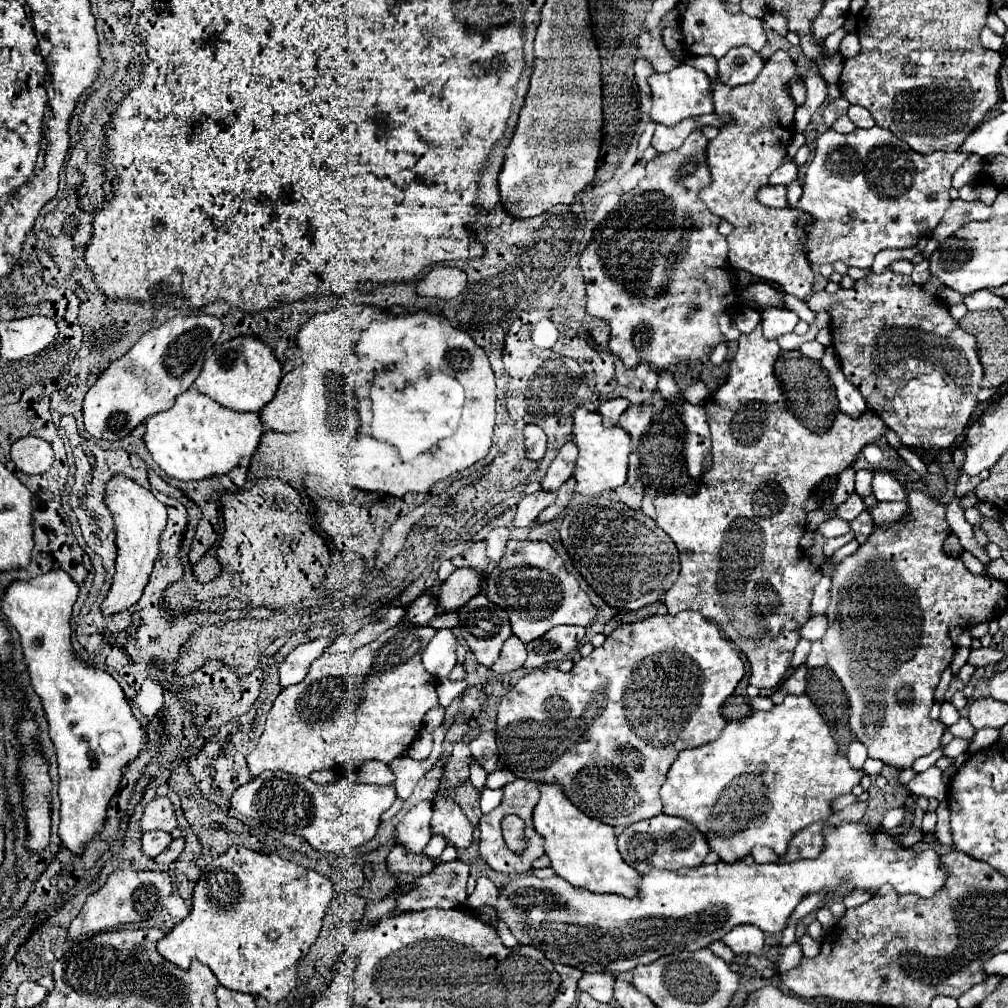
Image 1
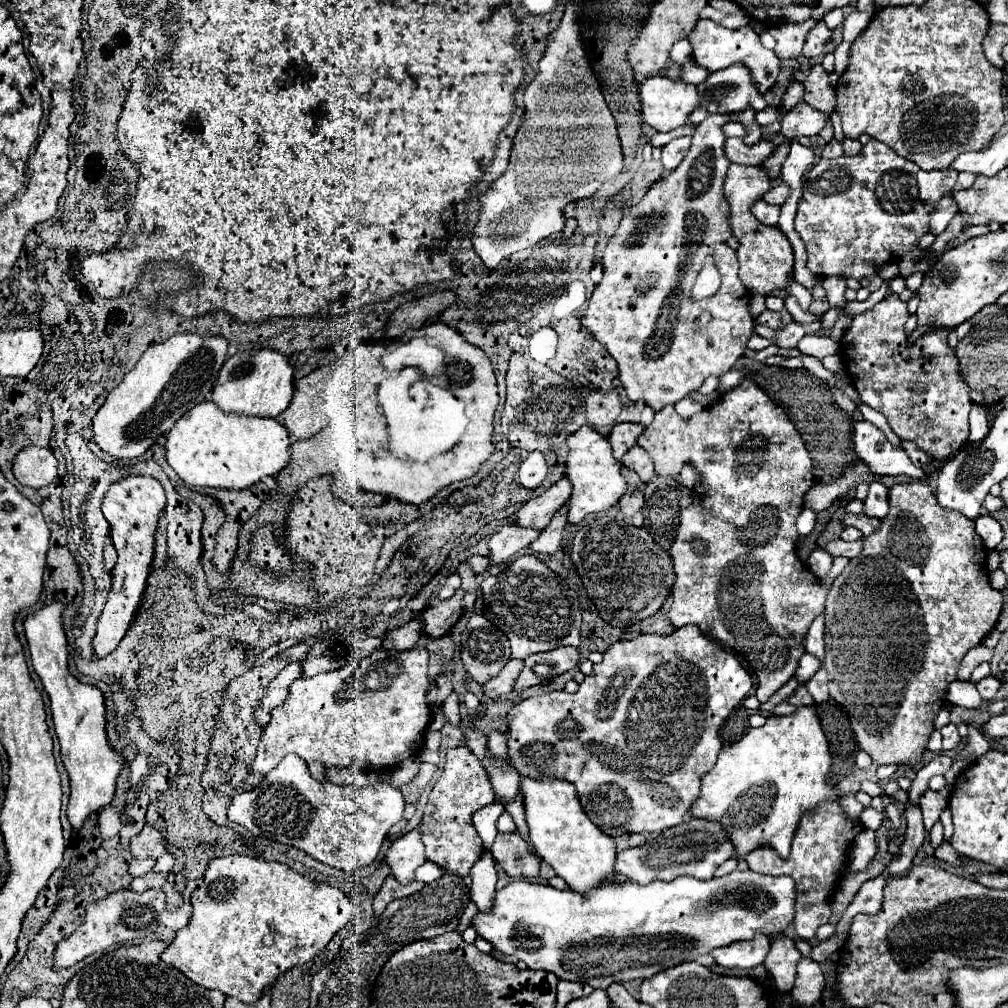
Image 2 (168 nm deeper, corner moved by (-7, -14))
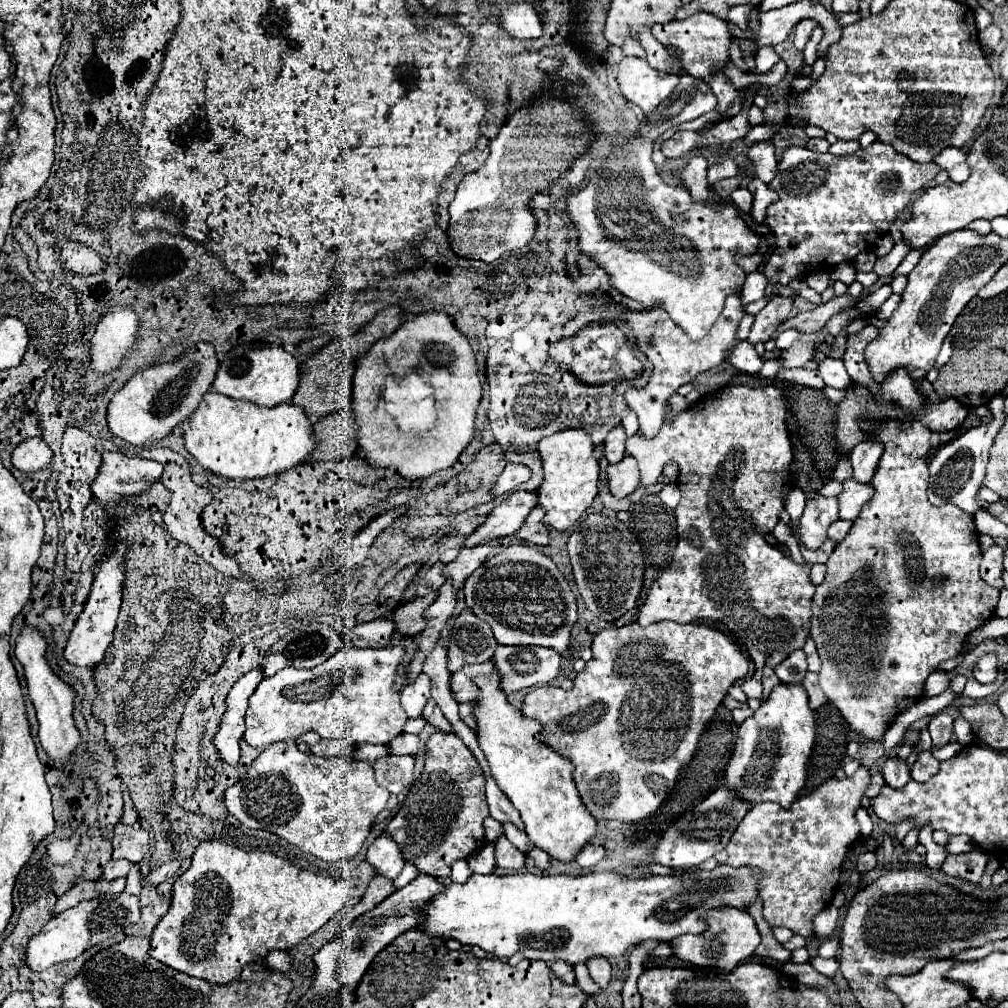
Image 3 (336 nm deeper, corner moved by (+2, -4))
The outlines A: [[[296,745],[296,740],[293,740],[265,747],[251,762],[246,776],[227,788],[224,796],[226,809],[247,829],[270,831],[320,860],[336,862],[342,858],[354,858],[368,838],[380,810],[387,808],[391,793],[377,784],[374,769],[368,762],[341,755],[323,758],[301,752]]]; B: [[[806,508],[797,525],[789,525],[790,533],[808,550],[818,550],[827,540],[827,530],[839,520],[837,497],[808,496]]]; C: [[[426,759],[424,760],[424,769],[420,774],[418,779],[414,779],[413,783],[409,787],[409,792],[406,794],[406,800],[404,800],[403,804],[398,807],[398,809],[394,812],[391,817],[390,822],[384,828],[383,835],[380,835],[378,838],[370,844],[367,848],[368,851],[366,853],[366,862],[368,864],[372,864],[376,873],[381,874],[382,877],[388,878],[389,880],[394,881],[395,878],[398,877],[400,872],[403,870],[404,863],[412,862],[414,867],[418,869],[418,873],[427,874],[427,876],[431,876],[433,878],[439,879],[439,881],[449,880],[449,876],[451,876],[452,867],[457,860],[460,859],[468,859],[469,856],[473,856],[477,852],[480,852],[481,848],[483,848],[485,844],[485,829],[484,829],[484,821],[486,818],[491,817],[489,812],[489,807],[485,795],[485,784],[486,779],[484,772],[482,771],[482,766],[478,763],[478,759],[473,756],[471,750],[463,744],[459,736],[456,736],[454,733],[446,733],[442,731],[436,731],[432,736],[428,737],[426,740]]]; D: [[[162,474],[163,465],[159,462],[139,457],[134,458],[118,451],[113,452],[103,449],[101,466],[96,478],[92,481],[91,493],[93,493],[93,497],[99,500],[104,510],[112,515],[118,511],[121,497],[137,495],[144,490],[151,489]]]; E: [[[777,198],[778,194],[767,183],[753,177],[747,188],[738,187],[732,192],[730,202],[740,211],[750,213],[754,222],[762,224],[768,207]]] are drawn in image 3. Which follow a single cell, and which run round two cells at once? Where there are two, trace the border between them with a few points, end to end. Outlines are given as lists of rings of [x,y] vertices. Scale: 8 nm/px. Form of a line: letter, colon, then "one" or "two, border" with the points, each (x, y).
A: one
B: one
C: two, border (383, 834), (386, 833), (393, 840), (401, 852), (404, 862)
D: one
E: two, border (746, 189), (751, 193), (752, 198), (750, 212)

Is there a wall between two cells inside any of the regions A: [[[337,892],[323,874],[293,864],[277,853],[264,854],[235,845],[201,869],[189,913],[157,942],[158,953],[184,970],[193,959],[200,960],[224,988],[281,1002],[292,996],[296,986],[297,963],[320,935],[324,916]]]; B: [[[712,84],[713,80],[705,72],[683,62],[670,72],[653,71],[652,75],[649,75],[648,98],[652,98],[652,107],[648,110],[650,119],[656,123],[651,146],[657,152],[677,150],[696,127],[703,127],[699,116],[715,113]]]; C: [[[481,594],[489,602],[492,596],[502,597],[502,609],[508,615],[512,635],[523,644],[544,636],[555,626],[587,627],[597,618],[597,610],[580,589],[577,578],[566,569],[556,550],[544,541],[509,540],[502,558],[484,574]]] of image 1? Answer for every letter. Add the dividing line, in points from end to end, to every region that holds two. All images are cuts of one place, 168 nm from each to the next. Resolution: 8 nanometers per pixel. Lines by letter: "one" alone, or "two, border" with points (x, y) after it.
A: one
B: two, border (698, 117), (686, 117), (674, 125), (656, 124)
C: one

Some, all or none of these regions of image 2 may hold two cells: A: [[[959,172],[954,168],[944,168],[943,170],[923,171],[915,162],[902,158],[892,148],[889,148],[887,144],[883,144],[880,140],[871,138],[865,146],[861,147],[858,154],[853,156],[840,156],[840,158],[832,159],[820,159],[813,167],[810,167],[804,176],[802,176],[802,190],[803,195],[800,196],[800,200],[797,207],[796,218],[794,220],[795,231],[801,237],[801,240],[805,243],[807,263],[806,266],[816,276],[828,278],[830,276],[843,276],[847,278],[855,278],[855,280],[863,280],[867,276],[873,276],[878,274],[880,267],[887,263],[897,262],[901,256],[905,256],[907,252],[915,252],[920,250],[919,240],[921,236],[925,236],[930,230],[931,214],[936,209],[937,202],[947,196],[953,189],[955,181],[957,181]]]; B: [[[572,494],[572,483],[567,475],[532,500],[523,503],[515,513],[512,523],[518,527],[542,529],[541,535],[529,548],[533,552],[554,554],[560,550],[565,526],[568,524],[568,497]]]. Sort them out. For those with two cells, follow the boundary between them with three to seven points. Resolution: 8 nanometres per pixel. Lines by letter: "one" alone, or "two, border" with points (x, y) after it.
A: one
B: two, border (567, 505), (564, 504), (542, 529)

